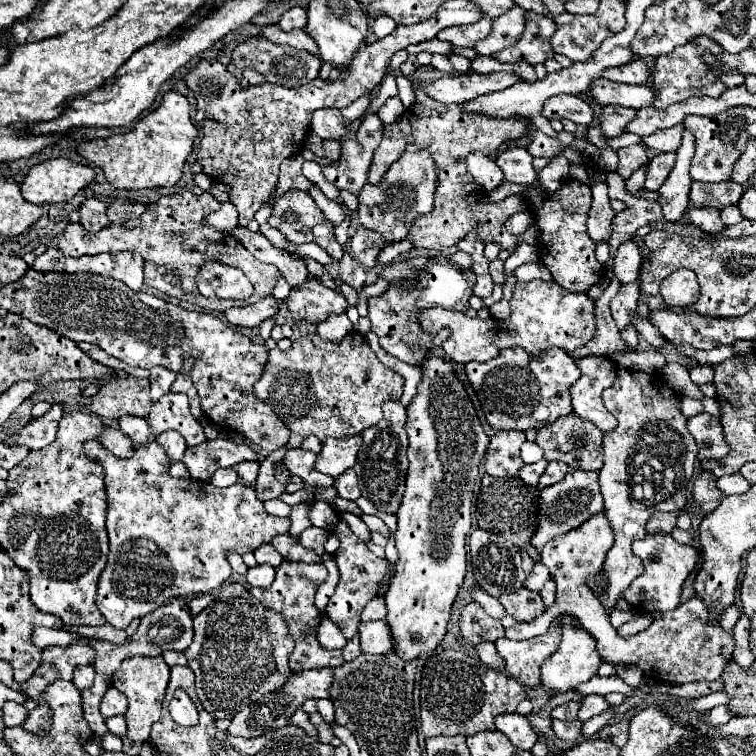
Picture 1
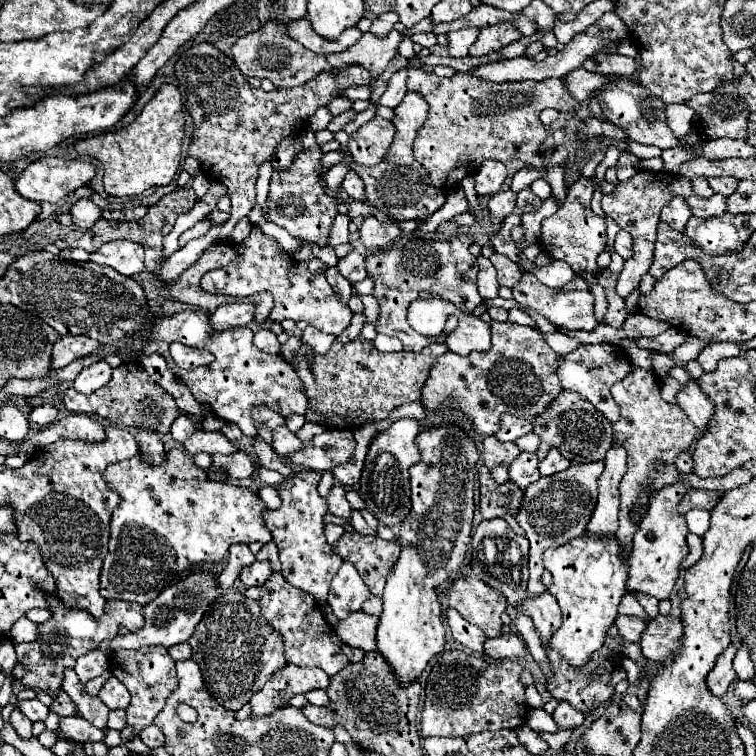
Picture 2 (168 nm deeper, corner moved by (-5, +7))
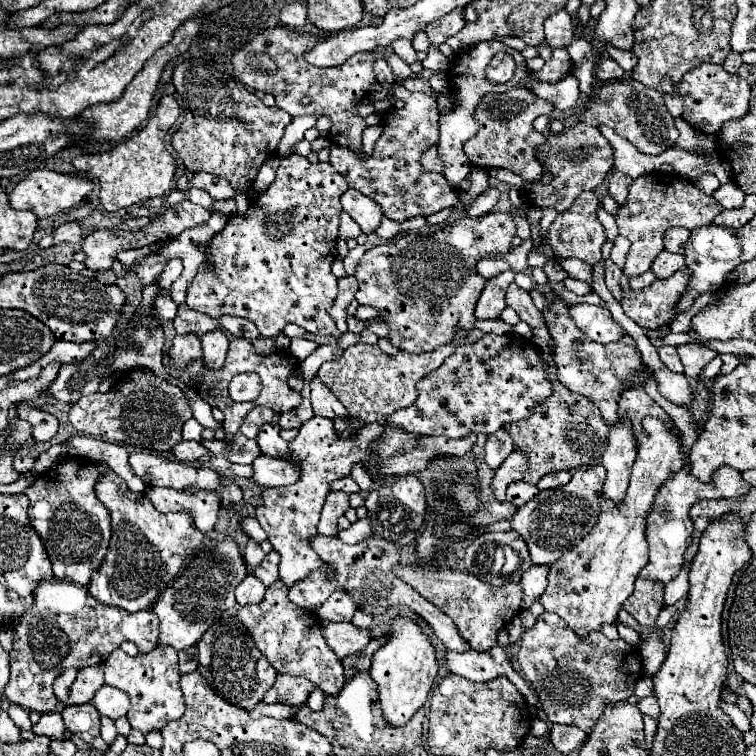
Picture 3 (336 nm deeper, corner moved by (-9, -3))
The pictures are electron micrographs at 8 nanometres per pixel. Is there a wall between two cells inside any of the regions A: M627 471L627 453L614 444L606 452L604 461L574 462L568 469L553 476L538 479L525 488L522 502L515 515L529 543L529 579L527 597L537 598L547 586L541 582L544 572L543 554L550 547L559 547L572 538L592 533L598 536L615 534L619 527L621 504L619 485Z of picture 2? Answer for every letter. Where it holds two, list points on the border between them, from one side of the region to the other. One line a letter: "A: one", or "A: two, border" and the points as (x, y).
A: two, border (603, 461), (603, 470), (596, 480), (598, 493), (595, 507), (584, 530), (585, 532)

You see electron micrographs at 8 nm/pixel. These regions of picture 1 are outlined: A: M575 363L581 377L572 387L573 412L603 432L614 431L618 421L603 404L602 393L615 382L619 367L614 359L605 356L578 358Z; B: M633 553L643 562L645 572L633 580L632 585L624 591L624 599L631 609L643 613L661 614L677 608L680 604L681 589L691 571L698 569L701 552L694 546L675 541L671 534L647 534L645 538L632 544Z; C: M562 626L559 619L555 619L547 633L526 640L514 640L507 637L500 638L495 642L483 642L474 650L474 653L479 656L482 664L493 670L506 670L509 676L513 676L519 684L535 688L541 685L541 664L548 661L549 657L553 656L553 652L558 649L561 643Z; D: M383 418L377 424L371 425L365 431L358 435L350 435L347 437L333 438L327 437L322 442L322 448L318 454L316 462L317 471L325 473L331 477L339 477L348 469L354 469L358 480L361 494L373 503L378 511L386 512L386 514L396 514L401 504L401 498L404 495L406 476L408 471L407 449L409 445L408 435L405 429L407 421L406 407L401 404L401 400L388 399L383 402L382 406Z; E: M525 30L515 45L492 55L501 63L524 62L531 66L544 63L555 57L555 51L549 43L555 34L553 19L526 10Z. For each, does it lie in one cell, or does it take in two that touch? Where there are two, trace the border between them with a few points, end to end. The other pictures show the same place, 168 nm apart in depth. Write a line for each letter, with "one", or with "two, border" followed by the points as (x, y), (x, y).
A: one
B: one
C: two, border (494, 642), (496, 650), (504, 661), (504, 669)
D: two, border (360, 433), (362, 443), (357, 452), (354, 465), (351, 467)
E: one

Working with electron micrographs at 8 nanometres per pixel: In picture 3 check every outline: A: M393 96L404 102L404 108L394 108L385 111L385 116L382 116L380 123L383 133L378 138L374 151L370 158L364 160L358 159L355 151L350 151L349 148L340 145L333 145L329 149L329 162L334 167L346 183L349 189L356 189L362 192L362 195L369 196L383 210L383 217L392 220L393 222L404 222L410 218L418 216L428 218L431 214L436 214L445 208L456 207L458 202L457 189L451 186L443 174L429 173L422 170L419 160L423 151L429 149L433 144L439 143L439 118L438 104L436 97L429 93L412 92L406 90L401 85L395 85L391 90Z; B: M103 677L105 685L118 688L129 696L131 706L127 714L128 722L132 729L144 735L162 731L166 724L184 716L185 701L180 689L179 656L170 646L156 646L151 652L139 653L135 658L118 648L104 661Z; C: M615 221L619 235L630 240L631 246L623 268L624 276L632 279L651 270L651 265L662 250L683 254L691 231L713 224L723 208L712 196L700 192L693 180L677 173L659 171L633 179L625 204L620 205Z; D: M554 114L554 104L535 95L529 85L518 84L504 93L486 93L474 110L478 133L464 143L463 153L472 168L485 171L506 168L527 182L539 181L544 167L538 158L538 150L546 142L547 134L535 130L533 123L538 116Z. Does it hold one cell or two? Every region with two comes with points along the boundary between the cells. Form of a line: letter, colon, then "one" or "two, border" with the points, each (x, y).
A: one
B: one
C: two, border (690, 231), (686, 227), (670, 226), (663, 233), (662, 237), (662, 245), (665, 248)
D: one

